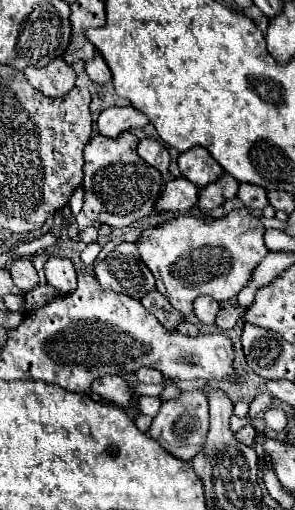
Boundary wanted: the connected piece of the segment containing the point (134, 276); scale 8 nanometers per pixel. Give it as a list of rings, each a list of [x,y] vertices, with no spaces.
[[[120,244],[94,266],[94,274],[106,292],[128,294],[134,300],[154,290],[154,276],[142,266],[134,244]]]

